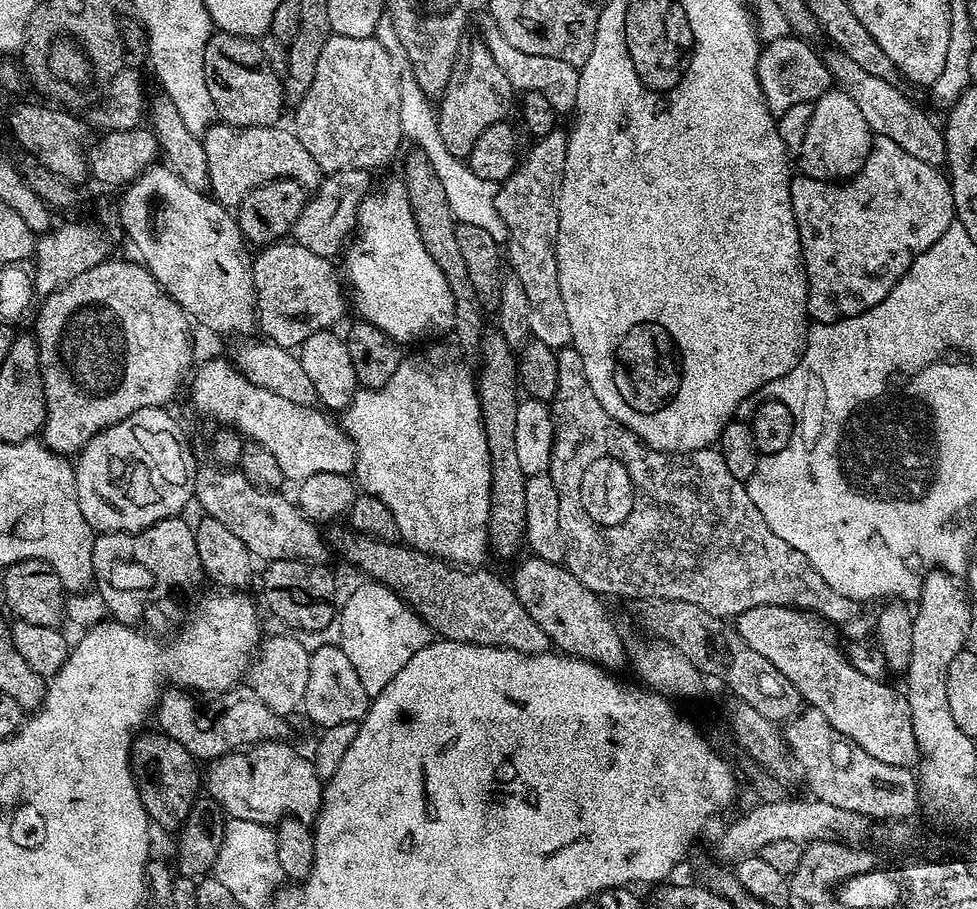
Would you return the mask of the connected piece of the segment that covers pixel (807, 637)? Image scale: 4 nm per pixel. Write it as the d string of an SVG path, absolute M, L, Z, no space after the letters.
M759 604L750 610L746 610L741 616L735 617L734 628L749 646L753 647L759 654L762 654L762 657L766 658L767 662L772 663L782 675L785 675L794 684L797 690L799 690L805 705L814 707L822 714L826 714L826 722L830 722L830 726L834 726L834 730L841 732L848 740L853 740L858 746L862 746L862 750L866 750L866 754L870 754L870 758L878 758L878 762L890 762L890 766L907 769L911 769L917 763L916 739L914 738L914 730L912 729L912 715L910 714L907 695L901 689L899 692L898 689L891 688L883 679L875 680L874 678L866 677L861 671L856 670L848 660L847 651L842 647L842 644L840 648L839 642L836 641L837 629L829 621L807 610L787 608L785 604Z

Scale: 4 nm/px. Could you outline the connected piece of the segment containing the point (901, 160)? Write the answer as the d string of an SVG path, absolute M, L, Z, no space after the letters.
M881 136L873 139L861 172L843 182L793 175L790 202L808 279L808 314L818 324L834 324L881 304L910 265L946 234L956 218L952 184L947 175L937 165L922 162L914 158L914 154L906 154L898 142L890 142L890 138Z

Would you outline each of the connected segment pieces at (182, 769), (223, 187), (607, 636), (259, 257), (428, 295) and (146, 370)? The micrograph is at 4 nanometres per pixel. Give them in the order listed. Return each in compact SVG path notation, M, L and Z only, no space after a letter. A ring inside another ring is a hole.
M144 730L132 742L132 772L140 786L140 797L149 821L166 831L175 833L183 828L189 814L198 803L196 795L202 792L202 768L196 757L174 742L174 738L164 735L163 731Z
M217 122L204 133L202 141L206 154L206 166L209 167L209 184L211 195L219 204L229 210L240 207L242 198L250 190L262 186L268 180L297 180L306 190L315 190L322 183L322 173L318 162L314 162L310 150L298 142L295 131L284 129L284 126L270 128L232 128L229 124Z
M535 558L521 559L516 568L516 580L514 579L514 591L516 597L522 602L524 609L546 630L549 641L556 644L561 653L571 654L573 657L587 660L589 664L597 665L605 670L616 670L626 664L626 643L620 637L618 629L612 625L608 612L604 609L605 601L597 593L590 591L574 574L569 572L567 567L560 564L551 564L545 560Z
M277 242L257 252L260 253L255 253L252 262L256 315L259 331L271 343L299 349L310 334L331 329L343 318L346 288L337 265L335 268L329 257L314 254L314 250L306 250L306 246L295 242Z
M403 179L388 180L381 186L380 192L376 191L369 191L360 204L360 211L356 213L354 235L342 252L342 276L350 289L351 303L353 300L360 311L359 319L378 326L388 335L388 339L407 346L411 340L420 340L423 336L432 336L447 328L449 331L455 325L454 298L450 294L450 286L446 286L446 278L442 278L442 270L438 270L438 262L430 258L430 250L426 250L418 234Z
M107 258L43 297L44 305L36 316L34 330L45 392L42 442L59 456L71 457L79 453L102 430L138 410L164 408L167 400L179 390L180 379L192 360L188 313L168 297L143 263L135 263Z

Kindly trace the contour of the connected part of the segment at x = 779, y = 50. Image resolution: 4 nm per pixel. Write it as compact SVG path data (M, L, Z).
M791 34L767 41L761 47L756 73L766 98L766 106L773 116L779 118L783 112L790 110L790 106L798 106L798 102L821 100L833 87L834 81L824 64L823 55L819 51L816 53L812 47L809 41Z

